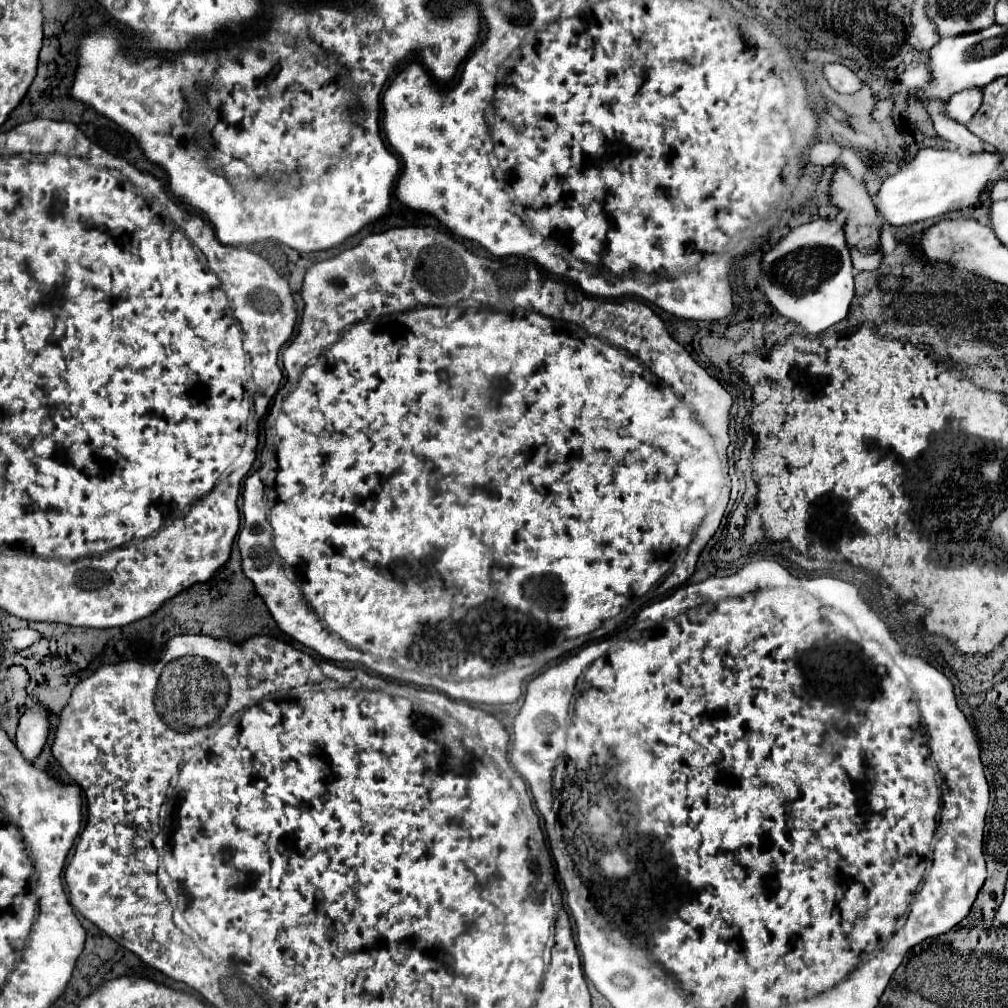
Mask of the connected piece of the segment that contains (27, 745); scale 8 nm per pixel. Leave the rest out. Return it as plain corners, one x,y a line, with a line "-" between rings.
43,703
33,705
23,713
17,729
17,747
23,751
27,761
33,761
47,743
49,727
51,727
49,717
51,711

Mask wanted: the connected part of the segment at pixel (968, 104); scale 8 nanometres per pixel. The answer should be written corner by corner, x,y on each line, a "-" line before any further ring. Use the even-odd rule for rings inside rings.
981,87
959,91
949,99
947,115
951,115
955,121
967,125
971,121
971,117
975,115
975,111
981,107
981,103
983,103
983,89

